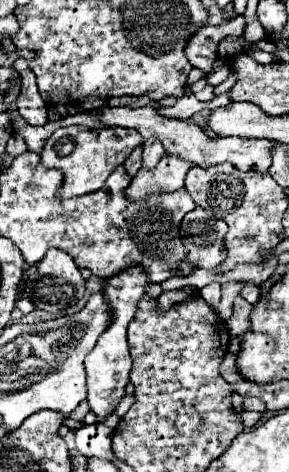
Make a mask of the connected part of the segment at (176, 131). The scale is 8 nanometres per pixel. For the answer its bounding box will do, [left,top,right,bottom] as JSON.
[101,106,271,174]

